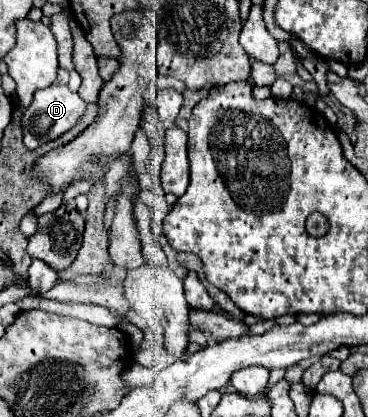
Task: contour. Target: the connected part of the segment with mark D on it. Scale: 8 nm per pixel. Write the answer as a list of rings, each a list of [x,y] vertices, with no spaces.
[[[50,85],[46,89],[40,89],[34,93],[32,105],[26,109],[22,117],[22,131],[24,131],[24,145],[28,149],[38,149],[40,145],[60,137],[68,129],[72,129],[78,119],[82,117],[86,109],[86,103],[80,99],[78,93],[70,91],[66,85]]]

